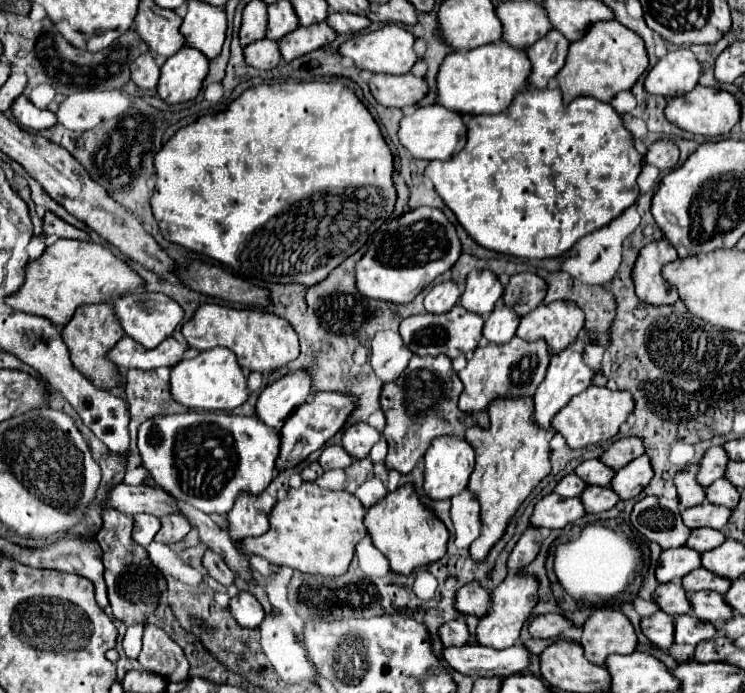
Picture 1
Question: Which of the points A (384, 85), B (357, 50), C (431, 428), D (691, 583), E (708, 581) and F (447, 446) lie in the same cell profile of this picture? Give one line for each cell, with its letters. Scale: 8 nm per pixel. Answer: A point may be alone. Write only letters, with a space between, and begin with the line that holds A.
A
B
C
D E
F

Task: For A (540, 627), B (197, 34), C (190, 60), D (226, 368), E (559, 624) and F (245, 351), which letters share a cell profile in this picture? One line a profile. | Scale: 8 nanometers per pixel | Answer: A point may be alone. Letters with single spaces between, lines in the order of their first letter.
A E
B
C
D
F

